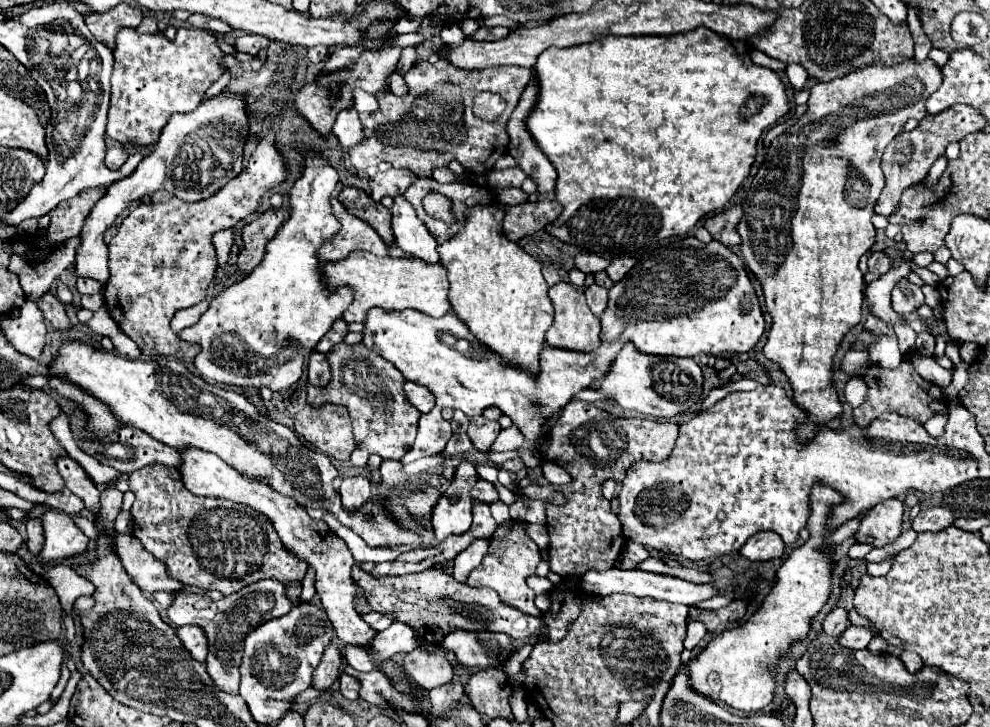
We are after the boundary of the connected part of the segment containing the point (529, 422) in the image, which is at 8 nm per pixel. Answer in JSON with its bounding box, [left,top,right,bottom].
[363,237,765,441]

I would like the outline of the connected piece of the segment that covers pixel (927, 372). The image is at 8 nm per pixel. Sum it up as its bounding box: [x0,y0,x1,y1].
[911,355,955,389]

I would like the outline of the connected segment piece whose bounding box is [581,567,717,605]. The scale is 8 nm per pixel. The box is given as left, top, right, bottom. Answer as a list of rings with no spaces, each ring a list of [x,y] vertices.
[[[607,569],[607,571],[587,571],[581,577],[581,589],[589,595],[611,595],[611,593],[629,593],[637,597],[653,597],[653,599],[665,599],[671,603],[683,603],[693,605],[705,599],[711,599],[717,595],[717,589],[711,585],[697,585],[689,583],[671,575],[659,575],[659,573],[647,573],[647,571],[623,571],[623,569]]]

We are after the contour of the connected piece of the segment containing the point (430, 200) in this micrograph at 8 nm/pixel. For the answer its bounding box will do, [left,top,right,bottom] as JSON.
[423,193,455,225]

